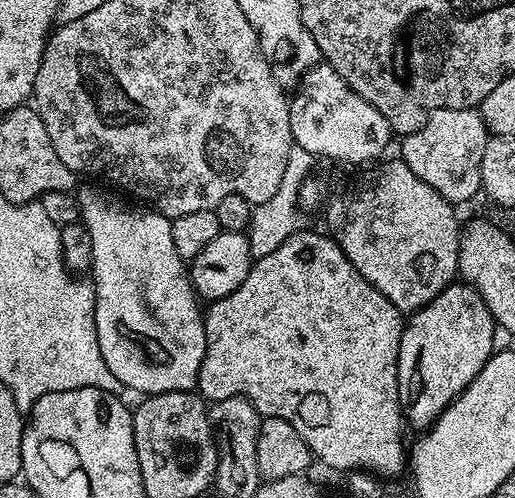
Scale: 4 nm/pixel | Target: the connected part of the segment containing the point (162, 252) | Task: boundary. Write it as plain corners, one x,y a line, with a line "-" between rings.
80,186
77,191
79,201
79,213
81,222
86,227
89,237
91,238
91,266
89,268
90,278
93,280
95,289
95,324
97,325
97,339
101,345
101,355
105,357
105,363
117,377
117,381
124,388
132,387
135,391
143,391
144,396
160,395
170,391
195,391
200,380
199,370
205,357
207,348
207,334
203,324
205,315
199,306
201,300
195,293
195,287
191,283
188,264
177,253
177,245
173,243
173,229
171,228
172,220
165,218
160,212
152,209
147,205
136,205
126,198
118,199
115,195
110,195
107,191
102,191
99,187

